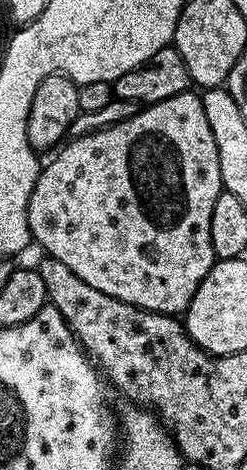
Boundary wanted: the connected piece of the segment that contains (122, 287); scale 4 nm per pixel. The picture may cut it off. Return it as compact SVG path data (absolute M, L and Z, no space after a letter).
M188 92L169 96L169 100L144 105L136 114L129 116L129 120L121 120L121 124L113 124L106 126L104 130L72 137L55 156L48 166L46 163L40 169L37 184L29 196L27 219L34 245L39 245L44 255L61 260L61 264L65 264L69 272L73 272L81 280L85 280L89 288L97 288L97 292L105 296L113 296L125 304L133 304L158 314L182 315L193 300L201 280L205 280L205 276L217 261L213 252L213 240L209 236L209 220L213 220L213 204L217 204L217 196L224 193L221 164L217 160L217 143L213 141L209 120L205 120L202 97L198 93Z

